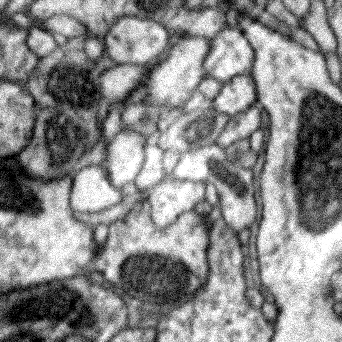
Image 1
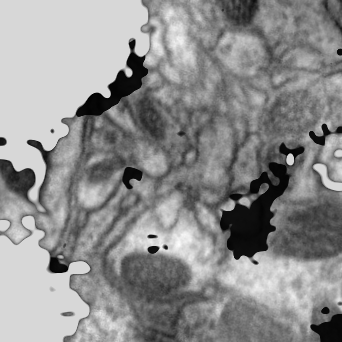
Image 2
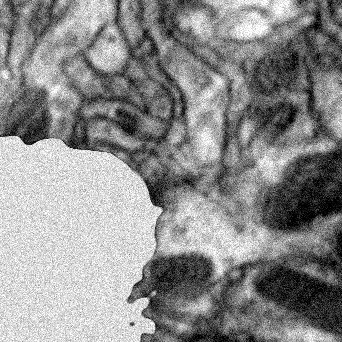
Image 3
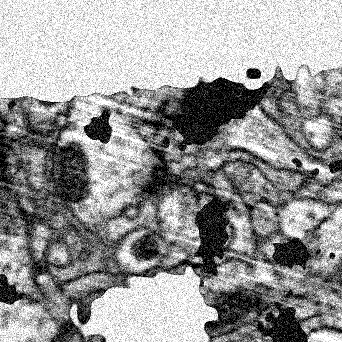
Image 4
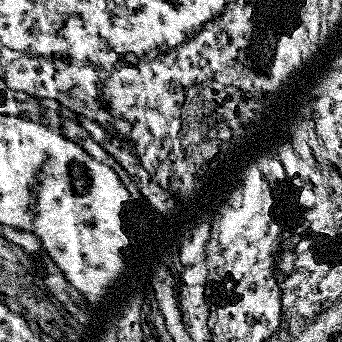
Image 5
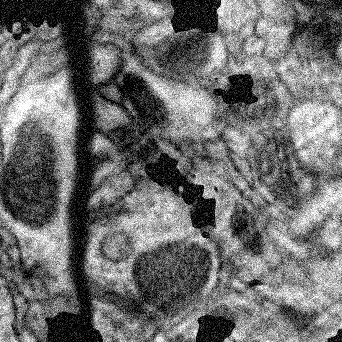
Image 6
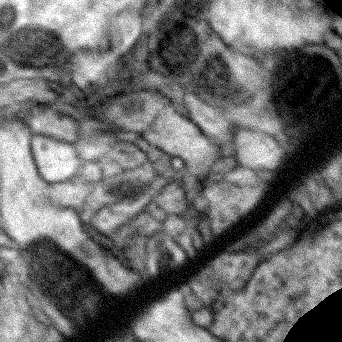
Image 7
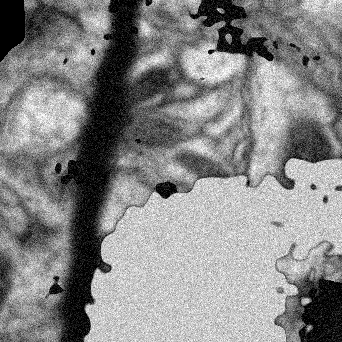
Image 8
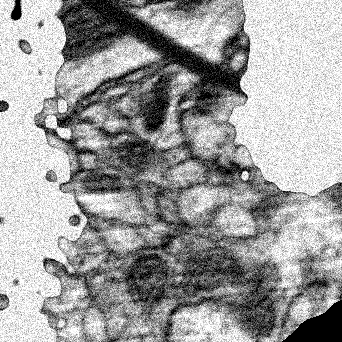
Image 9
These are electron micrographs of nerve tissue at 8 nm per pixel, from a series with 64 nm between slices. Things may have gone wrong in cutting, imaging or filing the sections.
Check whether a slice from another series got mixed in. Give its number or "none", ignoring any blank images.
5

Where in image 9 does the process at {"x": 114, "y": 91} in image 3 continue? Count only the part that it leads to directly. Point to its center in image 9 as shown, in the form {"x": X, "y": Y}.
{"x": 88, "y": 160}

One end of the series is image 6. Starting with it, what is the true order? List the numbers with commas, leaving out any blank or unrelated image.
6, 8, 9, 1, 2, 7, 3, 4

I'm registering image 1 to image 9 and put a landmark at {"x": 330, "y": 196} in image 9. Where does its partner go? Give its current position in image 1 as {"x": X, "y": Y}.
{"x": 67, "y": 286}

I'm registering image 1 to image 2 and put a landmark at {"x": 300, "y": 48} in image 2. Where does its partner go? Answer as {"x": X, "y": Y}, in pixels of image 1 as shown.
{"x": 81, "y": 16}

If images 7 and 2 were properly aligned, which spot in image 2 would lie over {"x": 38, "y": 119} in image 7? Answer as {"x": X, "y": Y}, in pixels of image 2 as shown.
{"x": 174, "y": 14}

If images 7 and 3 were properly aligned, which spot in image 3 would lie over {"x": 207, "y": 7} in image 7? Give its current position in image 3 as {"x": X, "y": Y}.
{"x": 324, "y": 74}

